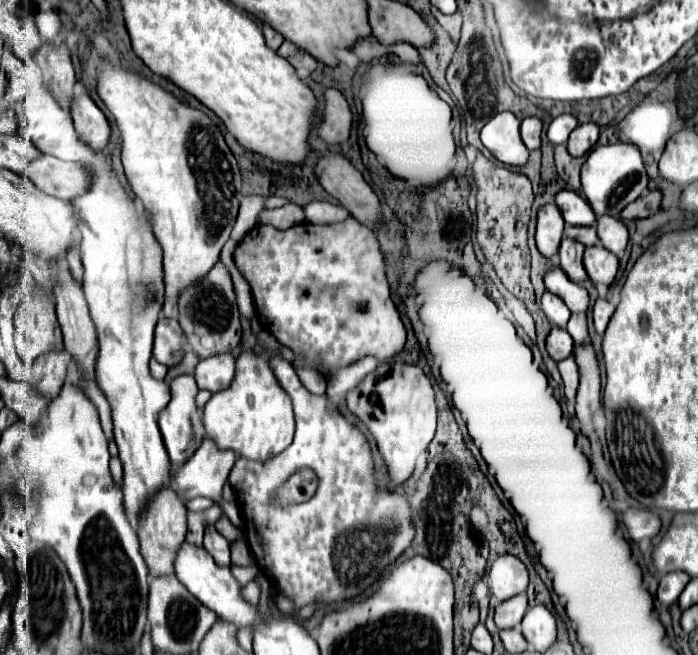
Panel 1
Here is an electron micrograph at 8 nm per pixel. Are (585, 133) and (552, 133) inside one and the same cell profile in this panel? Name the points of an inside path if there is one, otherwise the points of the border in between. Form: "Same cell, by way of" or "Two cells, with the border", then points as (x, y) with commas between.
Two cells, with the border (567, 145), (571, 132), (573, 132), (573, 130), (575, 130), (575, 128), (577, 128), (577, 126), (580, 123)

